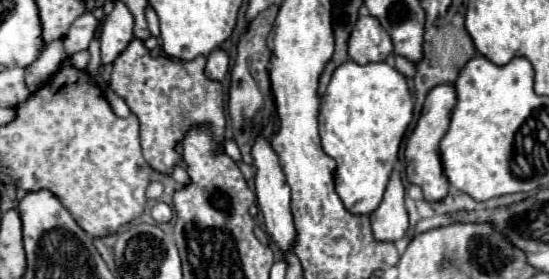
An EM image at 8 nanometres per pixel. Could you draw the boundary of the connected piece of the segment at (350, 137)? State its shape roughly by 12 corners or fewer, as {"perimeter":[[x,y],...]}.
{"perimeter":[[386,61],[334,71],[318,127],[350,213],[382,201],[412,121]]}

